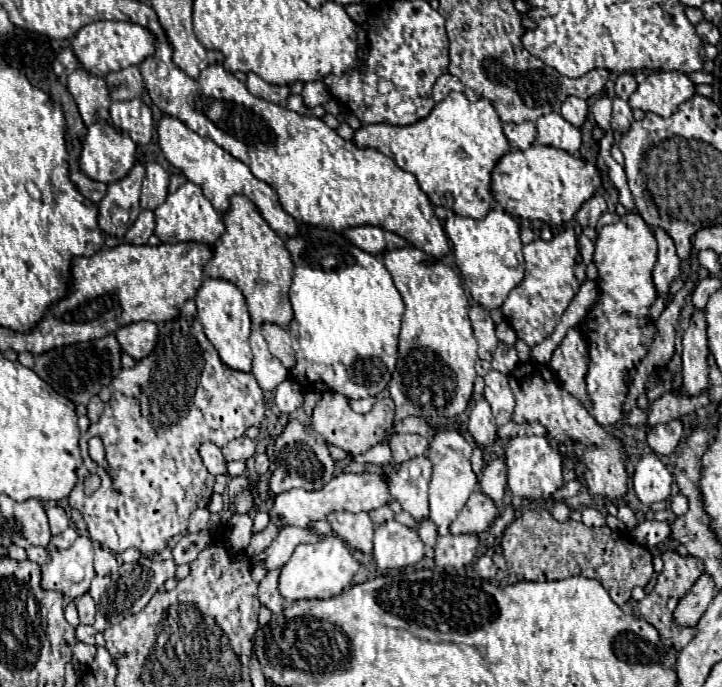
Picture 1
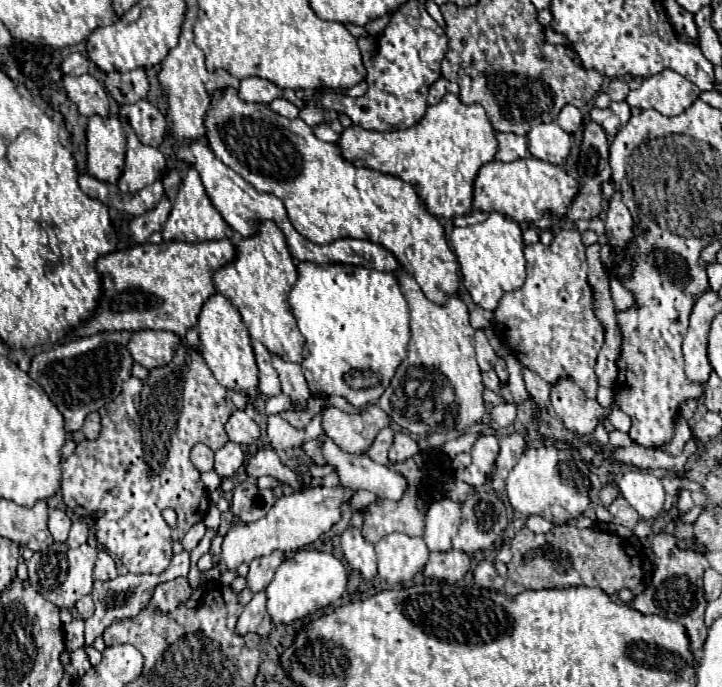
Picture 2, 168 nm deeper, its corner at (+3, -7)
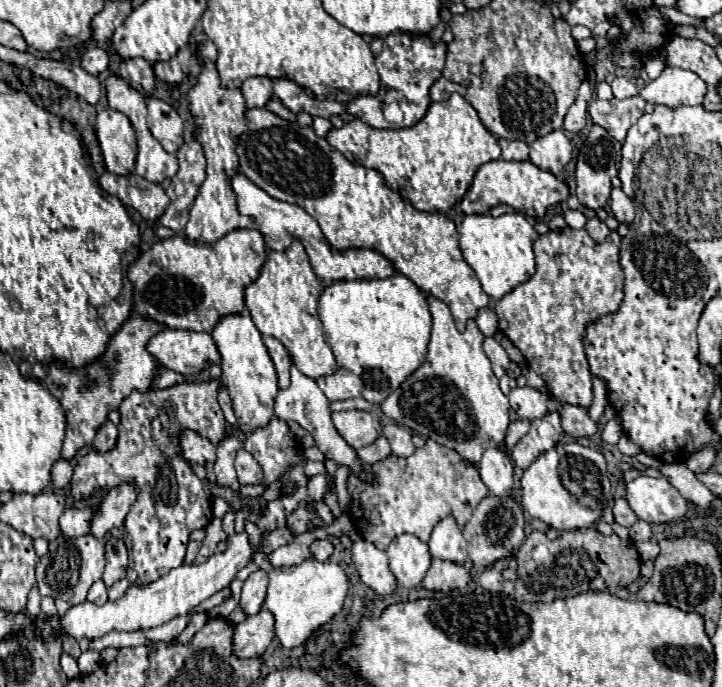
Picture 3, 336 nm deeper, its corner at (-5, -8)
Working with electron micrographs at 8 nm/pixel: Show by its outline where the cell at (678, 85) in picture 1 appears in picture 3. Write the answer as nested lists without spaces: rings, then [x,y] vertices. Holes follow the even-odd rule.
[[[666,66],[658,78],[642,88],[640,96],[652,104],[664,104],[670,108],[678,106],[700,106],[706,94],[706,82],[684,68]]]

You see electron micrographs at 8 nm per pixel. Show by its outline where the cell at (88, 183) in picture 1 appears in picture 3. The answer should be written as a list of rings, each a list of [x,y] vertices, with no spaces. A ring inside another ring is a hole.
[[[104,172],[100,176],[100,186],[108,194],[118,197],[125,206],[136,208],[146,220],[158,220],[170,202],[158,184],[152,184],[134,173],[118,176]]]

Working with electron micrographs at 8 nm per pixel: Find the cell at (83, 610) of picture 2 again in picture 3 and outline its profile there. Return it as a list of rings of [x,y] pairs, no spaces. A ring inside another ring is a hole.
[[[98,580],[98,582],[92,584],[92,588],[88,590],[88,600],[94,602],[94,604],[98,604],[98,606],[106,604],[106,600],[108,600],[108,592],[106,592],[106,586],[104,586],[102,580]]]

